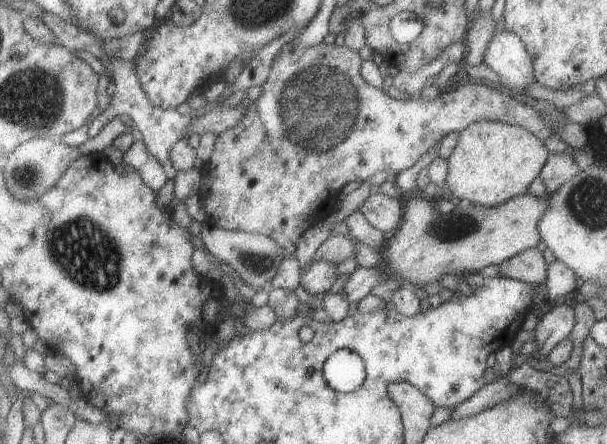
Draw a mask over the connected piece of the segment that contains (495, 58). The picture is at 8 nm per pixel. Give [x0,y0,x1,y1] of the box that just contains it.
[483,30,532,99]

